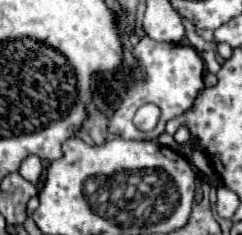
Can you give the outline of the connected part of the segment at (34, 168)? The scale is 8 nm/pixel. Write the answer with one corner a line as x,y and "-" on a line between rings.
28,156
24,158
24,162
20,164
20,170
18,170
26,180
30,180
32,184
38,184
38,178
42,174
42,160
38,156

